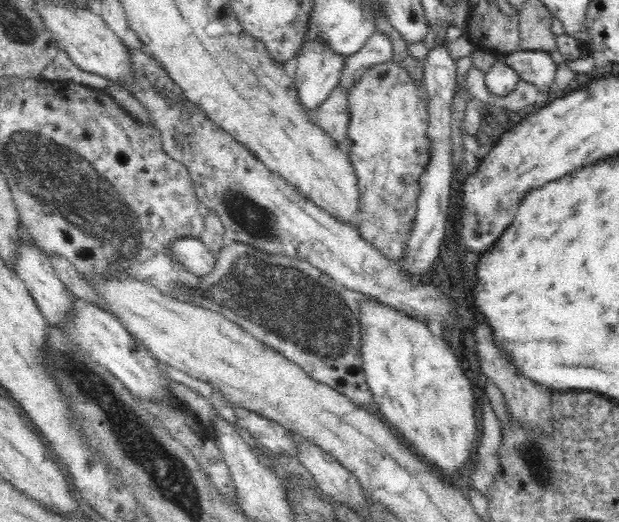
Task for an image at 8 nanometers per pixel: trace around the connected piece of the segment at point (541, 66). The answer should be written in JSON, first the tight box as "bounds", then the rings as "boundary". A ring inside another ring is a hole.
{"bounds":[496,50,557,88],"boundary":[[[522,50],[516,53],[497,54],[496,58],[502,64],[516,69],[524,82],[531,82],[537,88],[549,88],[553,85],[557,64],[551,52],[546,50]]]}

